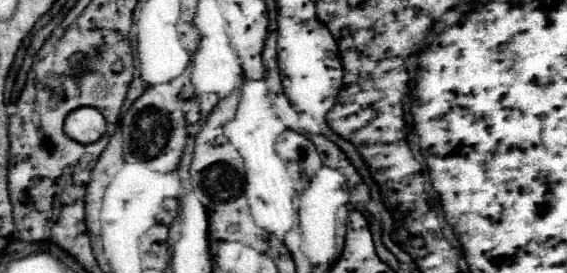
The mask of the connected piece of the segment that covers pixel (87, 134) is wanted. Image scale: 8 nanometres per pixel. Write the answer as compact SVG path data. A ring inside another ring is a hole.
M83 106L65 118L65 134L79 144L93 144L105 134L105 118L97 108Z

